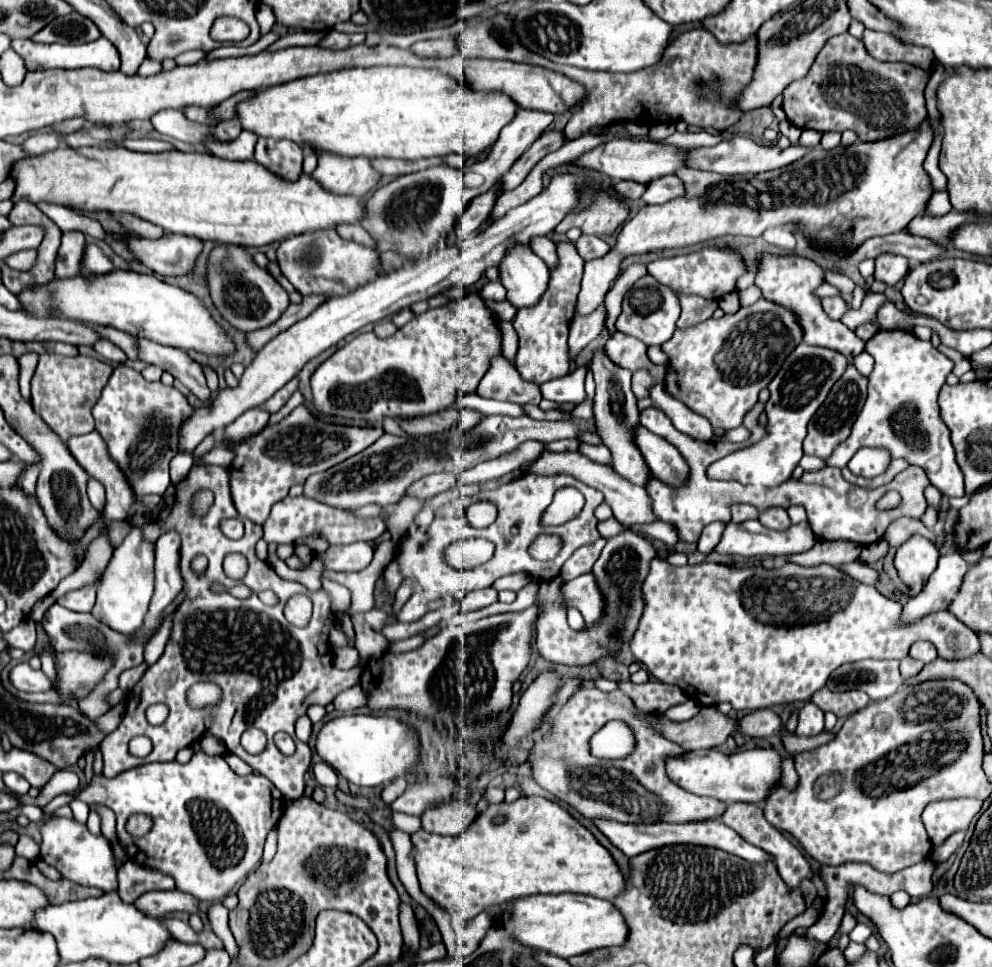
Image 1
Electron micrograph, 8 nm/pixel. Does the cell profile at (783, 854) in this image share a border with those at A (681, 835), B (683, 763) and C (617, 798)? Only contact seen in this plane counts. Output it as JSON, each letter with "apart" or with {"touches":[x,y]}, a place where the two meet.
{"A":{"touches":[745,839]},"B":{"touches":[743,801]},"C":{"touches":[722,810]}}

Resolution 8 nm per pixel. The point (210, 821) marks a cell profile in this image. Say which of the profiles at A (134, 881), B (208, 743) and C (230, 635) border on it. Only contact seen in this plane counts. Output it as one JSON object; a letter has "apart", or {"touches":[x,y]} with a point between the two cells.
{"A":{"touches":[153,869]},"B":{"touches":[208,752]},"C":{"touches":[136,766]}}

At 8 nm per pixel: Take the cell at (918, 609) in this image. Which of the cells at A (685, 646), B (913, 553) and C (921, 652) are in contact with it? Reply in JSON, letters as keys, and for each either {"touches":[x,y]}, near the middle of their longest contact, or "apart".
{"A":{"touches":[918,620]},"B":{"touches":[929,578]},"C":"apart"}

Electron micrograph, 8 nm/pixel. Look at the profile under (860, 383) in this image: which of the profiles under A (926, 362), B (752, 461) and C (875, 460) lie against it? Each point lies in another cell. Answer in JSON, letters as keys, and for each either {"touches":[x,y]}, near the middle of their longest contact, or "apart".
{"A":{"touches":[853,421]},"B":{"touches":[819,407]},"C":"apart"}

